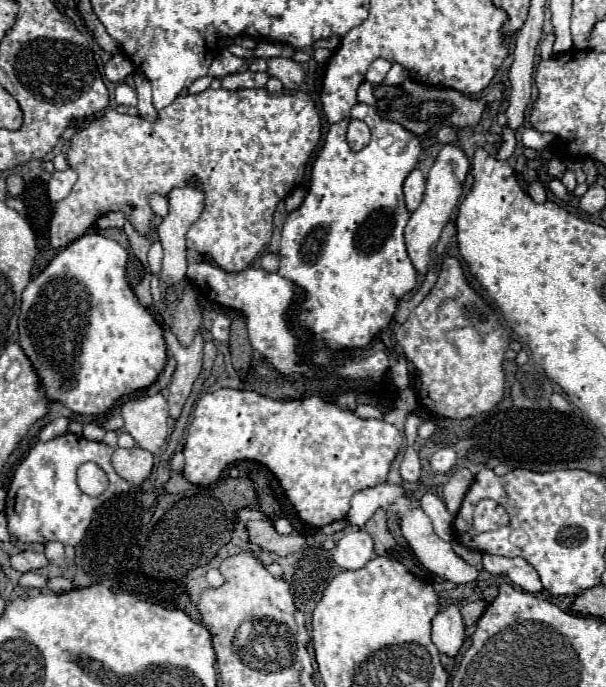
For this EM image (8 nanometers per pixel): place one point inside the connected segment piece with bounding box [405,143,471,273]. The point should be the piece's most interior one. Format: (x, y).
(445, 181)

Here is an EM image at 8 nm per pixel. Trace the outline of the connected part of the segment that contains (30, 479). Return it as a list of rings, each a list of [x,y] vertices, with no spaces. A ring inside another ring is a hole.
[[[67,433],[61,437],[55,437],[47,443],[37,443],[27,459],[15,469],[7,501],[5,501],[5,515],[9,521],[9,533],[11,541],[19,539],[25,543],[47,543],[47,541],[61,541],[63,545],[77,545],[85,537],[95,507],[99,507],[103,501],[113,497],[115,493],[129,491],[129,483],[121,479],[113,467],[111,467],[111,451],[113,447],[97,441],[87,441],[85,437]],[[93,461],[97,463],[109,477],[109,487],[99,497],[85,495],[77,483],[75,473],[79,465]]]

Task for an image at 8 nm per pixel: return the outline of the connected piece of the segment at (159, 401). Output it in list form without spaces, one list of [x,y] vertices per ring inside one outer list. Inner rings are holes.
[[[161,393],[131,399],[121,407],[125,419],[125,431],[137,441],[139,447],[157,453],[169,433],[169,407]]]

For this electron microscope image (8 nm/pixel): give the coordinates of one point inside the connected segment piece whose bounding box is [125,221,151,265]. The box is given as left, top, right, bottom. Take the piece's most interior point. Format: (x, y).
(139, 244)

